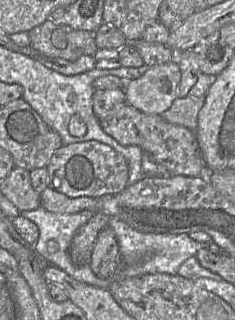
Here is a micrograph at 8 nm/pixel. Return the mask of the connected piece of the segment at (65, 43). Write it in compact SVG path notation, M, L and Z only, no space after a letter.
M47 19L28 32L30 47L49 58L75 61L83 55L94 56L98 47L94 33L74 29Z

